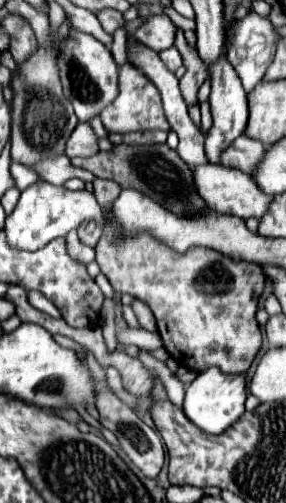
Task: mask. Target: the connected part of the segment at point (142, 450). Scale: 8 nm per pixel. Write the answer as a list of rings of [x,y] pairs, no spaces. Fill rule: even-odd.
[[[94,356],[86,358],[86,364],[90,366],[90,370],[92,370],[92,374],[94,374],[94,380],[96,380],[100,422],[102,422],[108,430],[112,430],[112,432],[118,436],[122,450],[124,450],[124,452],[128,454],[128,458],[138,466],[138,470],[140,470],[146,478],[156,478],[156,476],[160,474],[162,464],[164,464],[164,458],[166,458],[166,448],[164,448],[164,442],[162,442],[158,430],[154,430],[154,428],[150,428],[148,424],[144,424],[144,422],[136,416],[136,412],[134,412],[130,406],[126,406],[122,400],[118,400],[118,398],[110,392],[110,388],[106,386],[106,370],[98,364],[98,360],[96,360]]]

